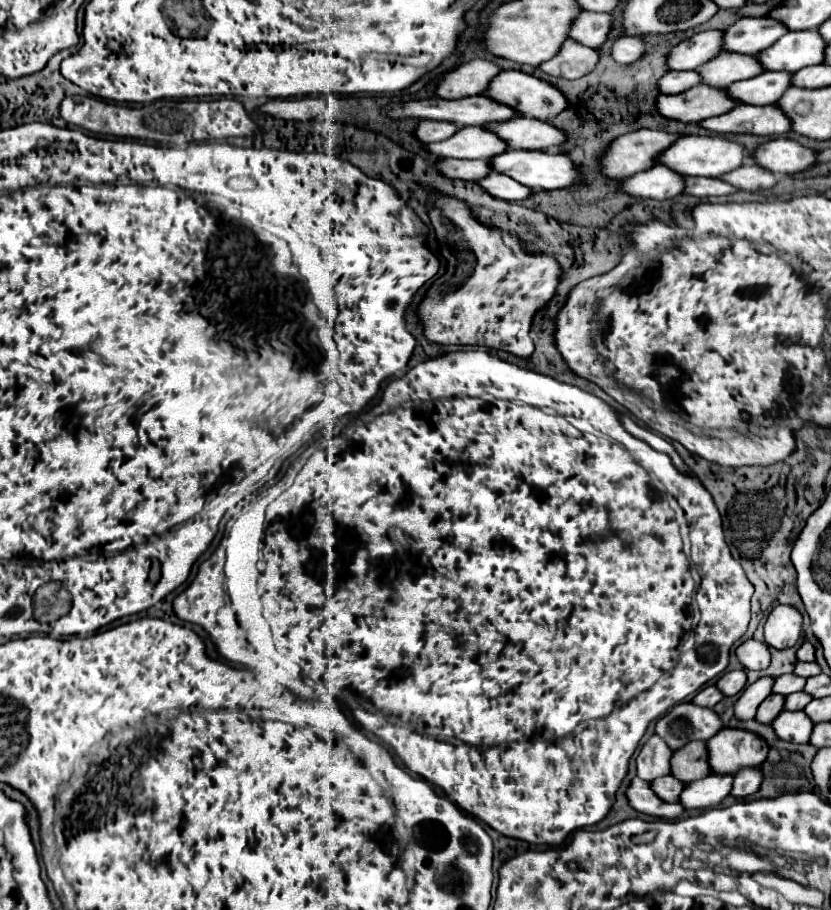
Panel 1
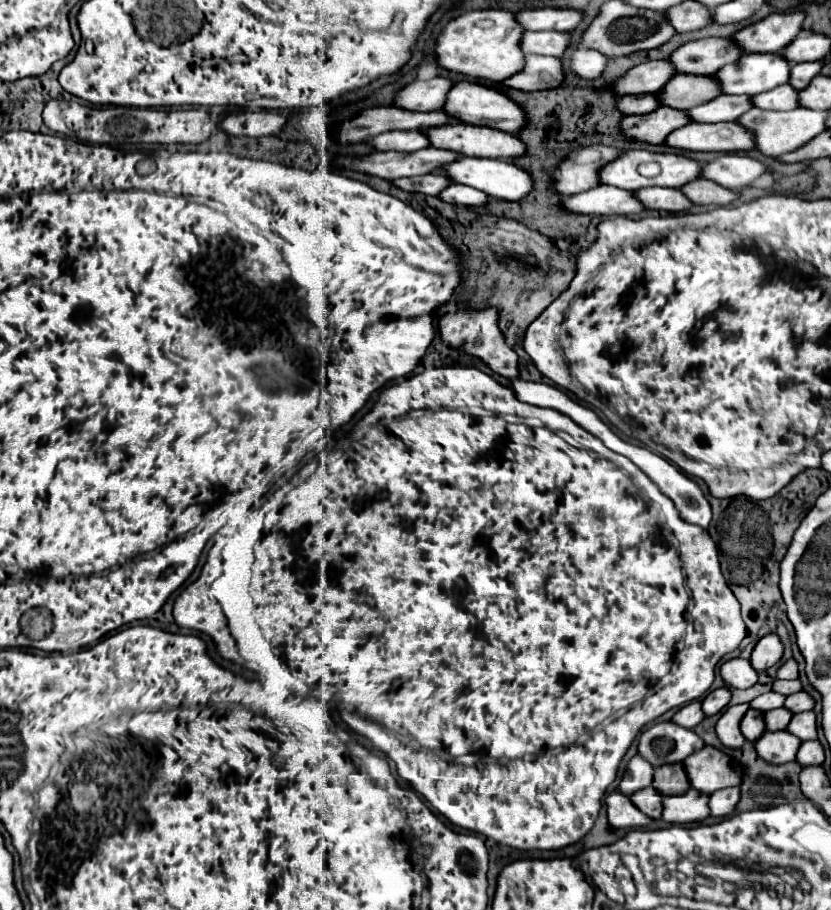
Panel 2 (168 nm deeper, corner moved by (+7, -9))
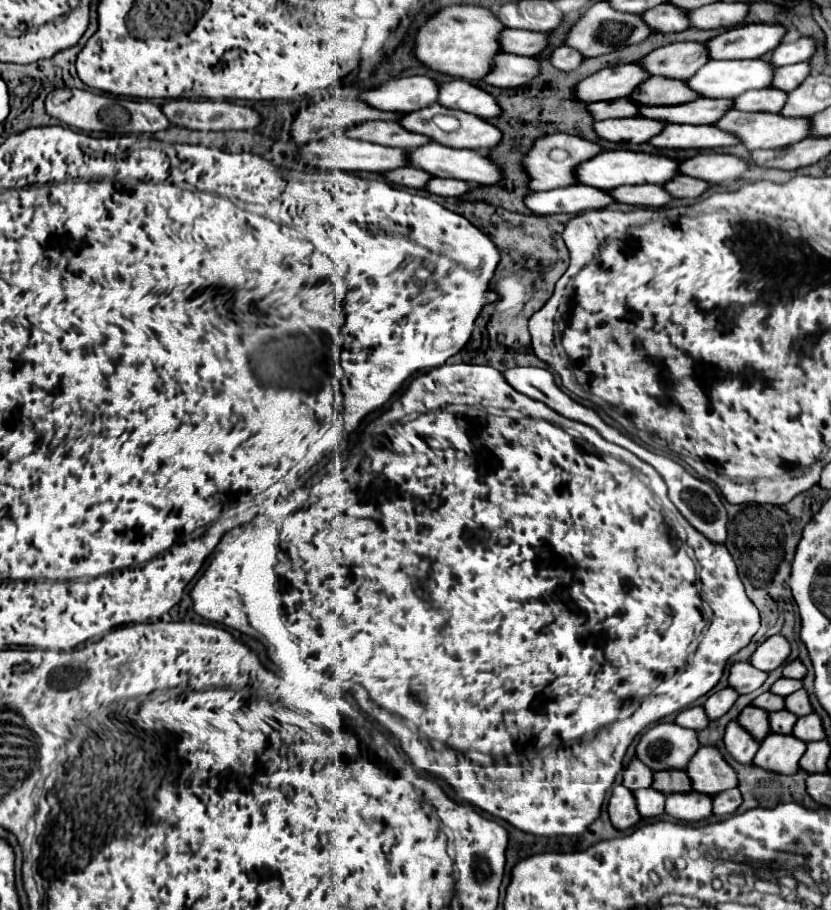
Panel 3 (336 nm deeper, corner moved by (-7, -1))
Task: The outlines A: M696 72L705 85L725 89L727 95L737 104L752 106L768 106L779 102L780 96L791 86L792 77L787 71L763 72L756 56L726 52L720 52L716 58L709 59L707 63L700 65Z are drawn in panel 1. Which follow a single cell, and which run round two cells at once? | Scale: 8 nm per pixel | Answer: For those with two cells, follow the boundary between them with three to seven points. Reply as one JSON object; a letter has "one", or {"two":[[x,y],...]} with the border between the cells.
{"A":{"two":[[763,73],[736,80],[724,88]]}}

